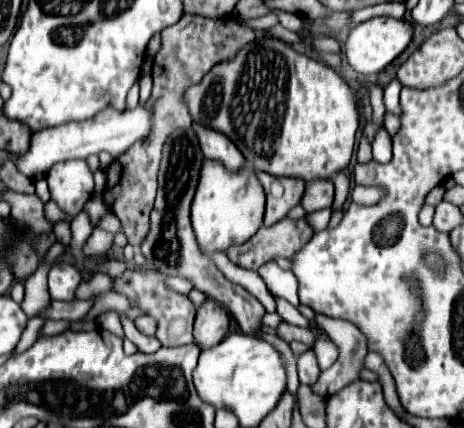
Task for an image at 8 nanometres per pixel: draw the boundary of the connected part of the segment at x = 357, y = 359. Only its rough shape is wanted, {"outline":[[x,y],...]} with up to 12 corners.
{"outline":[[344,320],[326,332],[340,356],[312,390],[330,396],[358,378],[368,354],[366,338]]}

